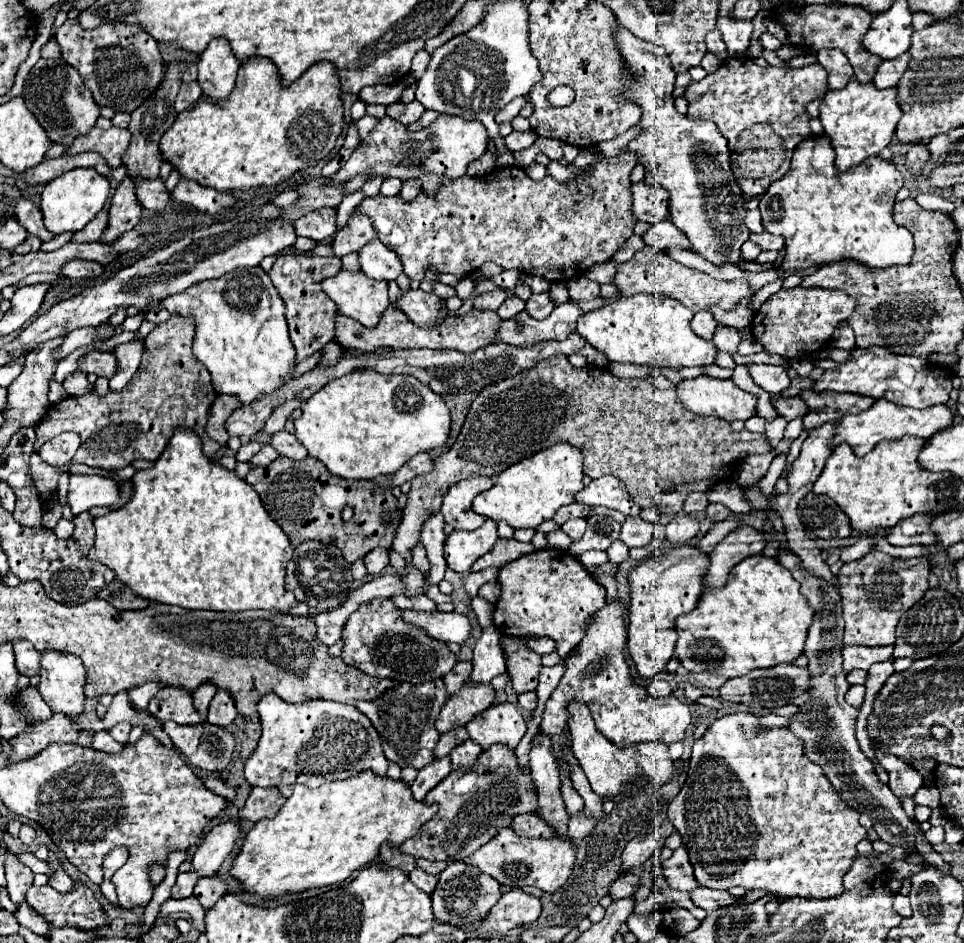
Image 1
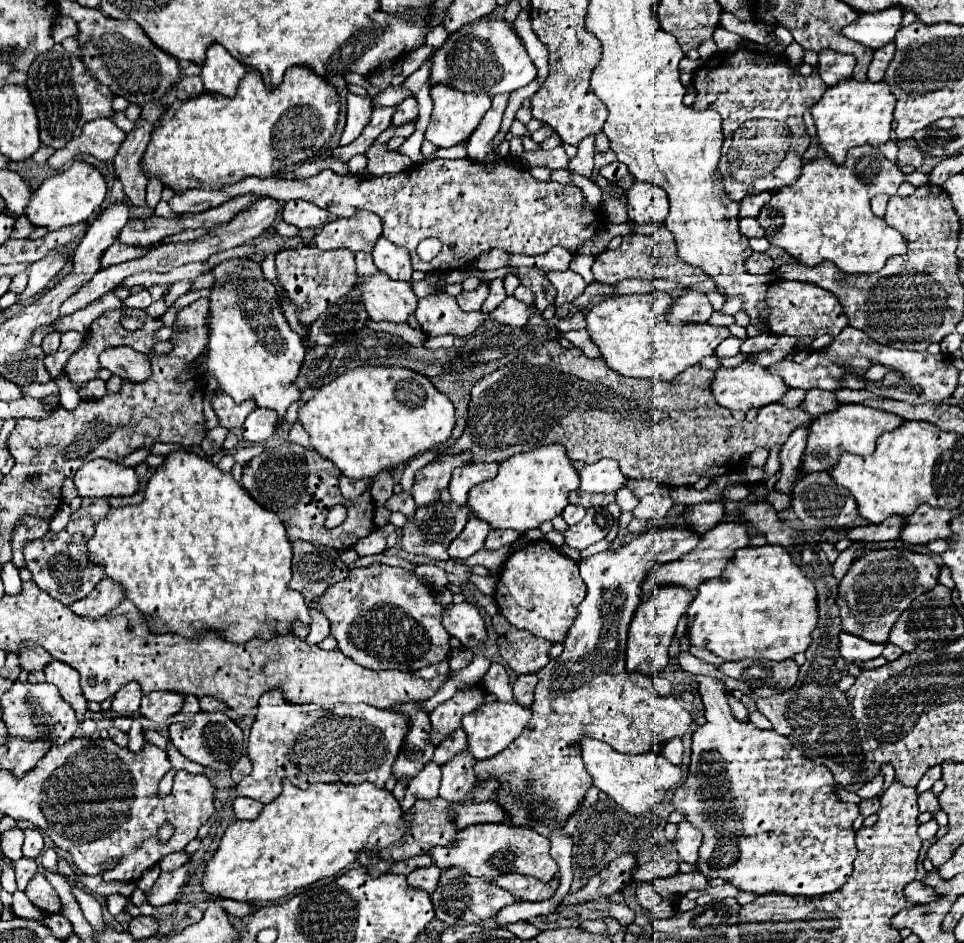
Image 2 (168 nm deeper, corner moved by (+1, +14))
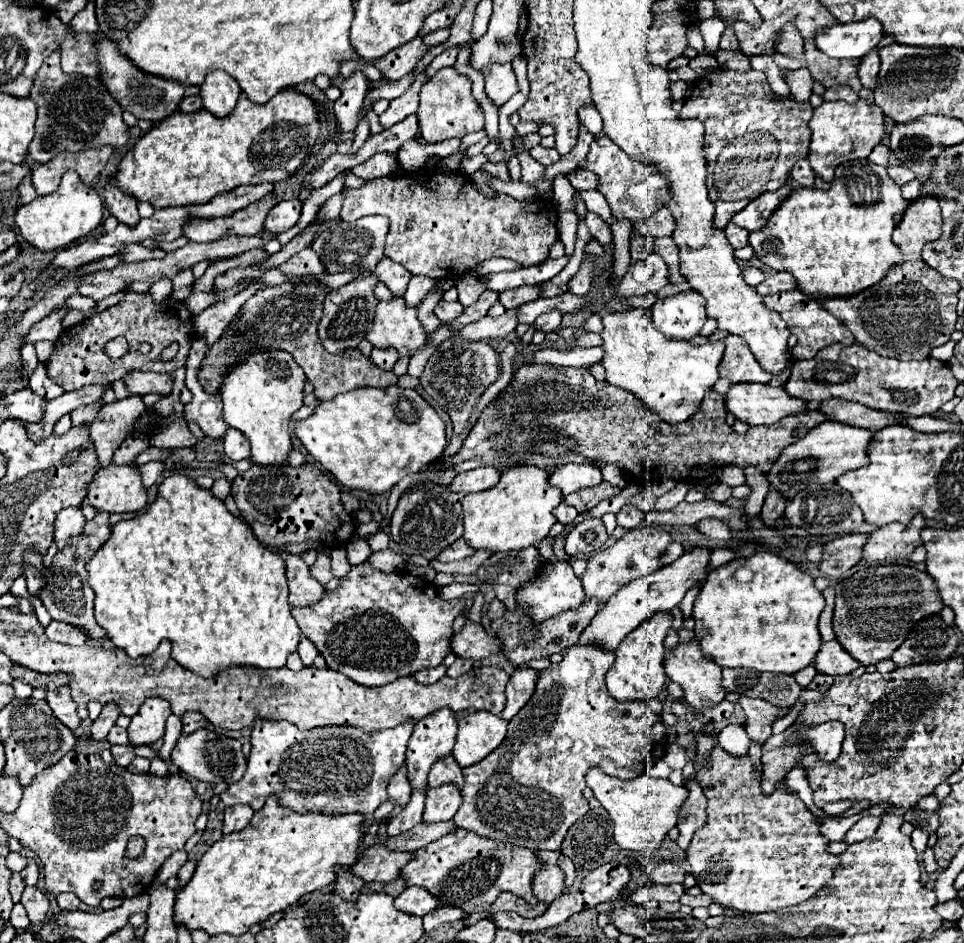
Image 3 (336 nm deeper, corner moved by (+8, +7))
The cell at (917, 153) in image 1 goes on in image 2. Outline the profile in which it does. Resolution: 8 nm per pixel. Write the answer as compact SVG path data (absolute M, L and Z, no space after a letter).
M901 144L897 158L899 158L901 164L911 164L911 166L915 166L915 168L921 168L921 164L923 164L923 154L921 154L921 150L919 150L917 146L913 146L913 144Z

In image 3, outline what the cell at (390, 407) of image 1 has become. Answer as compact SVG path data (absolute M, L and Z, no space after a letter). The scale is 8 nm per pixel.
M362 387L348 393L340 393L330 401L318 403L312 417L298 421L294 429L304 449L346 489L366 491L370 495L382 495L390 491L406 475L428 469L438 461L446 449L446 431L438 413L414 391L402 387L372 389Z

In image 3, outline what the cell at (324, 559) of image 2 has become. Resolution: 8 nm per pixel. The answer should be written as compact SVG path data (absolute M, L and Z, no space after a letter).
M286 555L286 579L290 587L290 605L312 605L324 595L324 587L310 575L308 565L298 555Z

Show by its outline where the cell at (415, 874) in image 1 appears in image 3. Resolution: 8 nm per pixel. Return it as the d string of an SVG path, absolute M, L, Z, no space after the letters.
M408 887L394 899L394 907L404 913L412 913L416 917L424 917L426 913L434 911L438 903L430 893L426 893L426 889Z

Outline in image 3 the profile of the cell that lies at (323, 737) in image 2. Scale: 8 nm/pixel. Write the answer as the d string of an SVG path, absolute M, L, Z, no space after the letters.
M254 721L254 729L250 735L252 751L248 755L248 769L244 777L232 785L220 795L220 801L224 805L236 805L244 803L250 805L254 811L262 809L266 799L270 795L276 795L280 805L298 811L298 813L328 813L328 815L340 815L340 813L360 813L364 815L362 831L366 833L368 827L374 823L374 811L388 801L388 777L404 765L404 753L408 737L412 735L414 723L402 723L394 729L384 729L376 733L364 733L362 729L354 727L318 727L310 731L302 731L288 721Z

